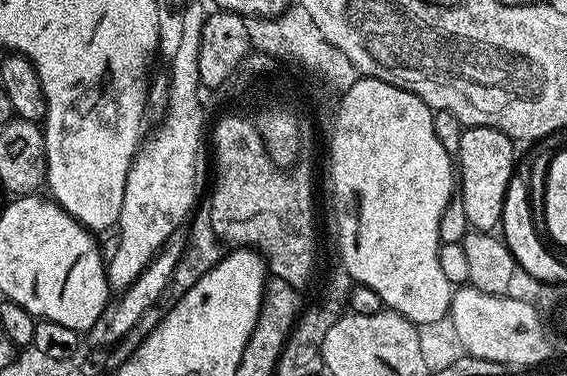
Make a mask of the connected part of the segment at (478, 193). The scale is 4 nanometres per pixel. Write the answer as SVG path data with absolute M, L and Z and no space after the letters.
M467 127L463 131L460 150L456 153L456 168L460 173L460 207L468 214L471 229L494 232L501 225L506 191L516 173L514 148L515 141L493 127Z

